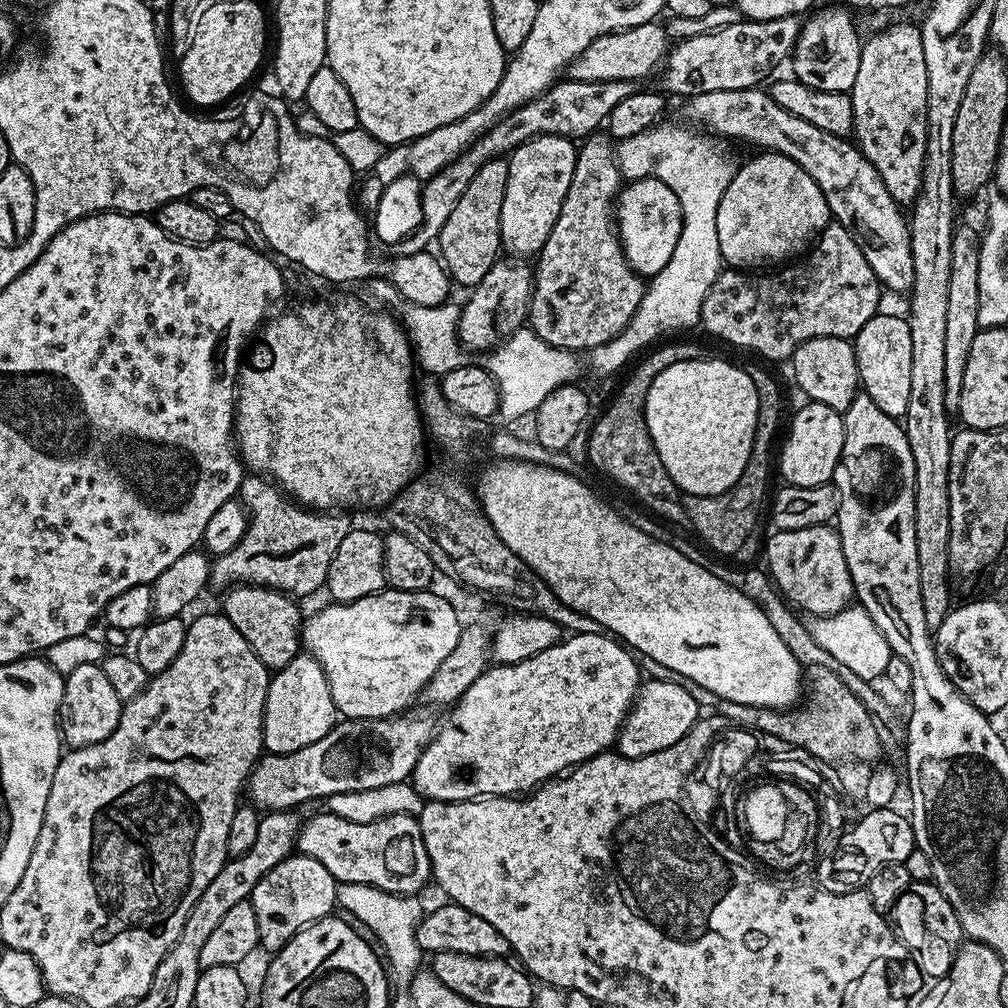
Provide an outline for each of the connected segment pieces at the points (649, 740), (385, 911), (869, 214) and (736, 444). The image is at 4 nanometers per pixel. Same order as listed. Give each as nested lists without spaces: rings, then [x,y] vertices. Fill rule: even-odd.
[[[645,679],[641,683],[640,691],[636,693],[636,701],[624,717],[624,725],[616,737],[614,748],[619,755],[642,758],[646,754],[666,750],[666,746],[674,746],[674,742],[681,740],[696,725],[696,721],[701,719],[702,711],[700,712],[699,702],[692,697],[693,689],[675,679],[664,679],[668,680]]]
[[[339,883],[337,885],[337,905],[364,924],[386,950],[384,956],[391,972],[389,989],[393,993],[407,993],[413,975],[420,970],[420,962],[424,959],[424,953],[418,946],[416,936],[417,926],[424,917],[420,899],[422,898],[419,895],[394,895],[392,892],[378,890],[372,884]]]
[[[763,87],[746,90],[714,90],[710,94],[687,97],[684,116],[689,125],[701,124],[701,129],[720,136],[733,136],[757,144],[757,149],[780,152],[789,156],[814,182],[828,203],[828,211],[835,223],[848,229],[860,244],[870,270],[885,289],[911,293],[914,282],[914,258],[910,254],[908,221],[901,205],[886,190],[886,182],[874,166],[861,154],[851,139],[818,130],[810,122],[782,110],[778,102]],[[764,91],[764,92],[763,92]],[[709,128],[709,129],[708,129]],[[720,135],[720,136],[719,136]]]
[[[689,362],[666,366],[650,382],[644,417],[650,438],[681,493],[690,496],[720,495],[729,491],[746,470],[750,445],[754,442],[756,392],[747,371],[736,364],[700,364]]]

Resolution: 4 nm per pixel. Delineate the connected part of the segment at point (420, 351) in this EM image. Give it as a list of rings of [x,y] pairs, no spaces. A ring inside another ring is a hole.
[[[384,278],[369,279],[366,287],[368,287],[370,299],[377,300],[380,306],[385,309],[394,310],[399,323],[407,332],[408,339],[412,342],[415,363],[419,367],[421,364],[425,373],[442,378],[450,370],[464,367],[466,363],[464,355],[466,355],[466,352],[460,342],[460,333],[458,331],[460,308],[457,305],[452,305],[452,302],[445,302],[438,306],[412,304],[409,300],[403,299],[399,290]]]

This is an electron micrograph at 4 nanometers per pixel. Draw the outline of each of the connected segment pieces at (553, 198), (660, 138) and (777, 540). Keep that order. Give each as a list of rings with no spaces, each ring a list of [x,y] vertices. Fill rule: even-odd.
[[[536,136],[518,146],[507,157],[506,198],[502,198],[500,243],[512,258],[535,258],[540,255],[554,222],[566,202],[570,178],[574,178],[577,145],[567,136]]]
[[[657,123],[642,134],[634,134],[634,138],[626,138],[615,145],[616,161],[625,181],[653,176],[674,190],[680,203],[680,232],[676,236],[670,262],[666,262],[666,266],[647,281],[634,318],[630,318],[620,336],[615,336],[591,353],[593,366],[604,372],[618,371],[635,352],[643,353],[667,332],[697,327],[702,302],[722,270],[718,246],[718,202],[722,202],[722,194],[726,186],[730,186],[734,164],[724,157],[723,150],[711,135],[695,136],[691,127],[679,128],[676,124],[664,123]]]
[[[819,524],[802,530],[776,530],[768,540],[768,564],[766,571],[781,596],[789,605],[795,606],[801,613],[809,612],[809,617],[833,616],[853,603],[852,579],[846,566],[846,554],[842,554],[840,533],[835,527]]]

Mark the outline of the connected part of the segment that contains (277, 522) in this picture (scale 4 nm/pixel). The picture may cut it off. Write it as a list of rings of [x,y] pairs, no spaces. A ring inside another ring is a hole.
[[[255,474],[245,475],[240,484],[238,499],[248,513],[248,525],[234,550],[215,557],[211,561],[211,587],[227,590],[233,586],[263,586],[275,592],[286,592],[293,598],[312,596],[323,589],[328,582],[330,562],[334,562],[334,553],[342,543],[342,538],[350,531],[347,515],[325,514],[320,510],[309,510],[291,499],[273,481]]]

